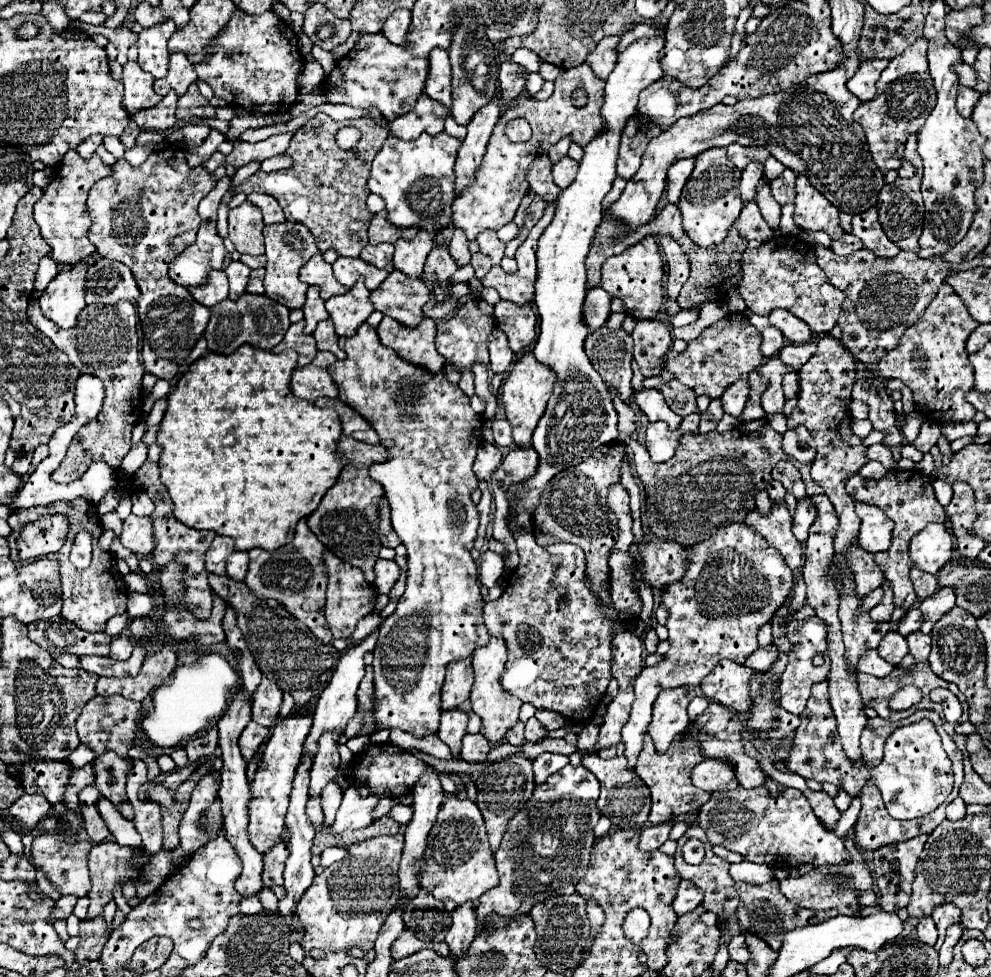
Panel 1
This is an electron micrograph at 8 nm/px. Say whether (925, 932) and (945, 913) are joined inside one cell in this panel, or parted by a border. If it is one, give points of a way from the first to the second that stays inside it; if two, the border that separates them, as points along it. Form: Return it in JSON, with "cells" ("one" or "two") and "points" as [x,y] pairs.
{"cells":"two","points":[[931,917],[938,930],[937,942],[934,945],[934,947]]}

